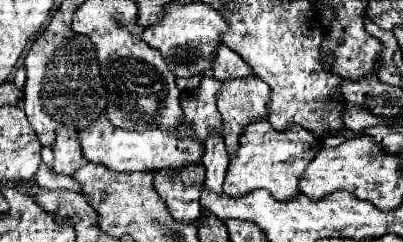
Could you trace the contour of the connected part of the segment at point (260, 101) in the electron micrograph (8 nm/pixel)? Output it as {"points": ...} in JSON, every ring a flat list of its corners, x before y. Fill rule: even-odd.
{"points":[[258,76,222,82,222,88,218,92,218,108,224,122,226,150,230,156,234,156,236,152,242,128,250,122,266,118,268,98,270,86,266,86,266,82]]}

